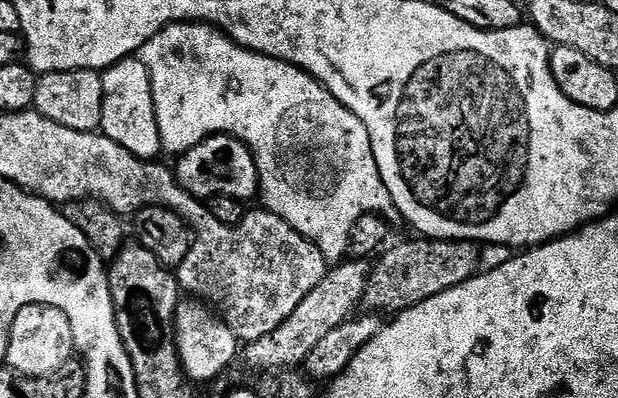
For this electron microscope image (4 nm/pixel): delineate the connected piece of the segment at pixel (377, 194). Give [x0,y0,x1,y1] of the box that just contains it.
[137,23,393,265]

